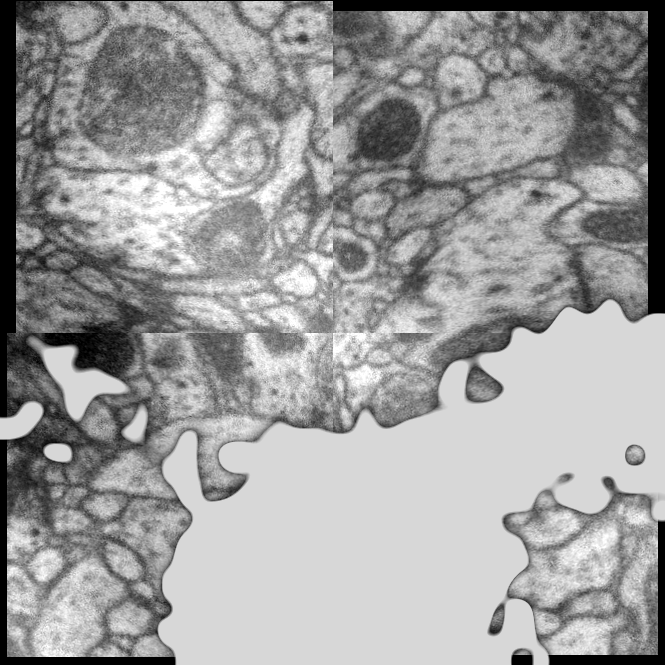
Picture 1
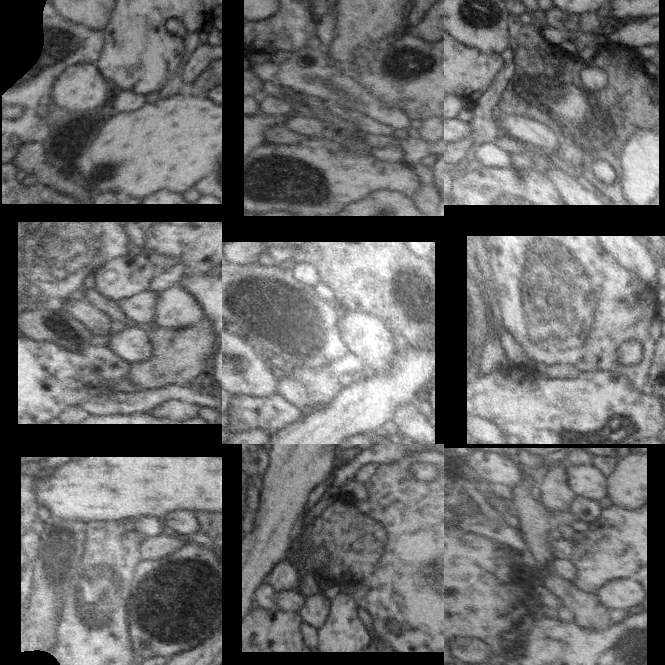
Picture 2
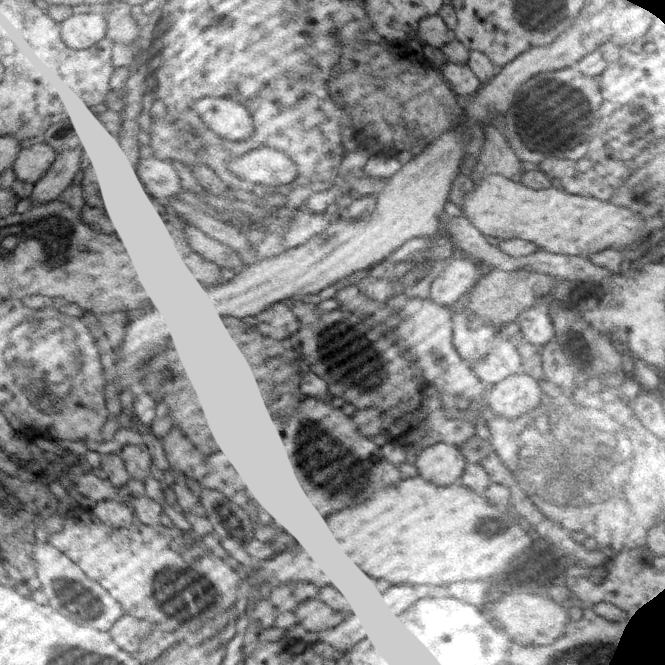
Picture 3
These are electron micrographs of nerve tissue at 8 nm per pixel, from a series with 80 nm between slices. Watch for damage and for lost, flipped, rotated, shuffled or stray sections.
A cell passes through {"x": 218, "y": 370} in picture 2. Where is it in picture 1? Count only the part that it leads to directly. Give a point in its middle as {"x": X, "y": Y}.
{"x": 46, "y": 565}

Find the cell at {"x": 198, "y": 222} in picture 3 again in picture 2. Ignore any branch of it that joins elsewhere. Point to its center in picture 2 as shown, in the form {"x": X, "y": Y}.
{"x": 411, "y": 422}

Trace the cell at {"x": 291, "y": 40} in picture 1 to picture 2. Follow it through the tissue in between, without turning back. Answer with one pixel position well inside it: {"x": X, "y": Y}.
{"x": 317, "y": 607}

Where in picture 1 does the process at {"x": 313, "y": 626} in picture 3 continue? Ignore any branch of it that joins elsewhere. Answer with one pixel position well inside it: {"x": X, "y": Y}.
{"x": 432, "y": 207}

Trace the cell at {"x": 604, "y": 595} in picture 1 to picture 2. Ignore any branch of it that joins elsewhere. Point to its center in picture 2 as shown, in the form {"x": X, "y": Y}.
{"x": 442, "y": 19}

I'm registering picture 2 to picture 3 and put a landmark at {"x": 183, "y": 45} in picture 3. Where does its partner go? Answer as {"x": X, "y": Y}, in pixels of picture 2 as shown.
{"x": 488, "y": 578}

